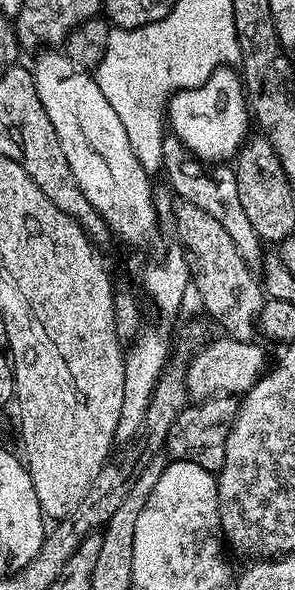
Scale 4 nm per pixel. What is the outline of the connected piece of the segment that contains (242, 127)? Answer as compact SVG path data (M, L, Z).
M220 68L198 90L178 90L171 95L170 133L208 164L223 164L234 159L249 137L249 103L240 75L233 71L231 68Z

